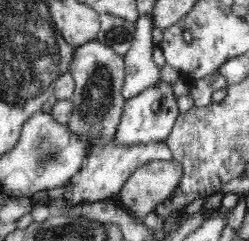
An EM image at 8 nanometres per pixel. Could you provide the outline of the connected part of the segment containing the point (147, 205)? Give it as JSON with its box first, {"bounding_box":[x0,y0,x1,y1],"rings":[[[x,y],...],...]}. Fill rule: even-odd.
{"bounding_box":[119,161,183,220],"rings":[[[152,161],[140,167],[125,181],[119,191],[125,209],[133,211],[138,220],[171,196],[183,174],[177,161]]]}

